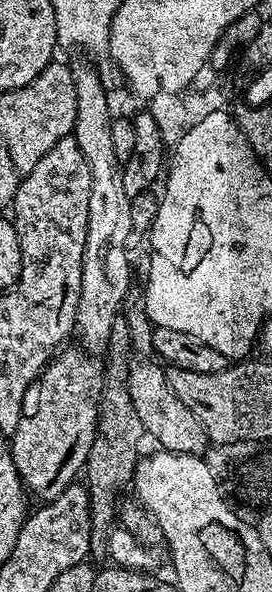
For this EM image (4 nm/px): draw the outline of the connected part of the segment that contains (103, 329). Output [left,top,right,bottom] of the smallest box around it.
[71,63,133,358]

